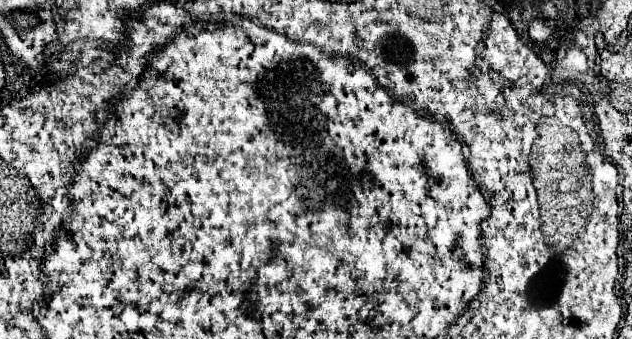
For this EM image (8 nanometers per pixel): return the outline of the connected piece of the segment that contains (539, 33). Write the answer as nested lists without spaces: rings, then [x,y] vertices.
[[[534,20],[532,24],[530,24],[530,38],[534,40],[534,42],[546,42],[550,36],[552,36],[552,30],[544,24],[544,20]]]

